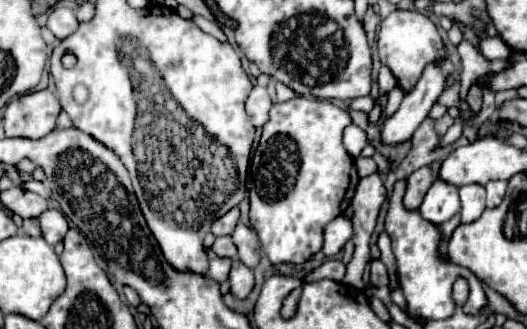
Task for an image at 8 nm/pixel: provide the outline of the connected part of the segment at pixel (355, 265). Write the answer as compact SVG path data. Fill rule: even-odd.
M370 174L366 178L360 178L356 194L352 198L352 204L350 204L352 210L354 210L352 242L356 246L356 250L354 250L352 262L348 264L348 272L342 280L344 284L350 284L358 290L364 288L362 272L364 272L364 266L368 264L368 260L370 260L368 244L370 244L370 236L374 232L378 212L380 212L380 206L382 206L384 200L386 200L386 188L384 188L378 174Z

